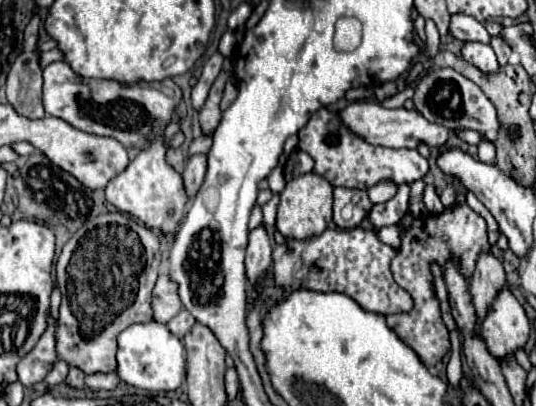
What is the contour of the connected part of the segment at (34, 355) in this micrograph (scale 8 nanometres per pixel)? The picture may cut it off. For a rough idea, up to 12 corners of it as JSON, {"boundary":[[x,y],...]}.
{"boundary":[[55,320],[35,348],[17,364],[19,382],[27,388],[41,382],[57,360]]}

